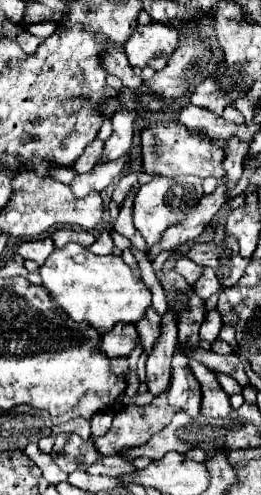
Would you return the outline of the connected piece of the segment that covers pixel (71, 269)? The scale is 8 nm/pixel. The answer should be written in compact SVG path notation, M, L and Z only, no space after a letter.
M78 244L56 248L44 266L40 266L40 276L50 298L62 306L74 322L88 320L100 332L108 332L116 322L138 322L152 304L150 288L124 264L122 256L96 256Z

